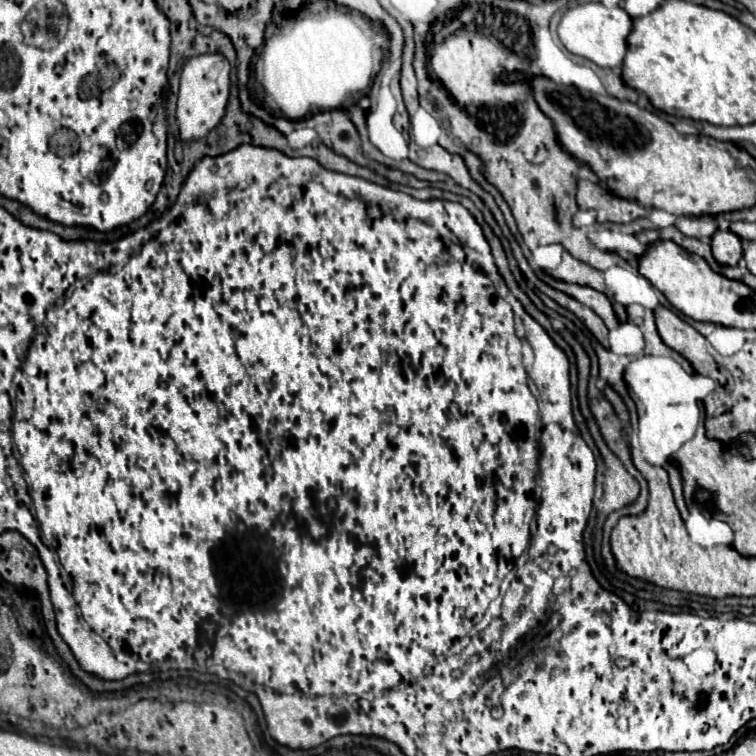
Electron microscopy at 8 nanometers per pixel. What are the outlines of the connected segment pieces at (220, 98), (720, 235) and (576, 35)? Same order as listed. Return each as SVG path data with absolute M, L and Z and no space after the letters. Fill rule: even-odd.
M204 53L188 59L182 69L176 107L180 137L184 141L196 141L206 137L208 131L214 129L226 115L228 97L230 97L230 61L222 53Z
M716 231L712 237L712 253L724 265L738 265L742 259L742 241L732 231Z
M582 3L568 9L558 25L558 35L562 45L584 59L590 59L598 67L616 69L622 67L624 55L628 51L628 33L632 33L634 19L622 7L604 7L602 3Z

